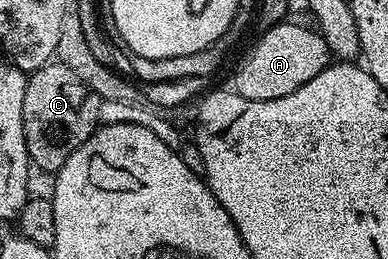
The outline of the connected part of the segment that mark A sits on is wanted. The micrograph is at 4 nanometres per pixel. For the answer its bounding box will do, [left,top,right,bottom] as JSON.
[235,20,329,102]

